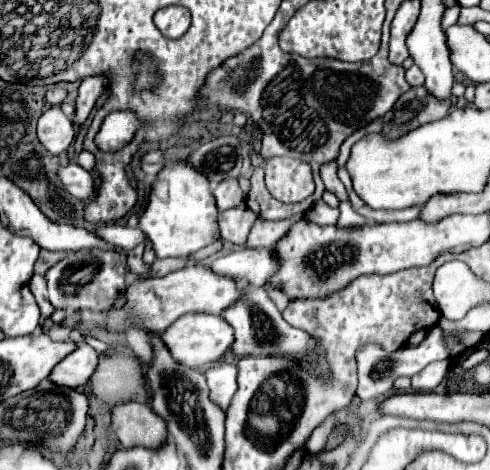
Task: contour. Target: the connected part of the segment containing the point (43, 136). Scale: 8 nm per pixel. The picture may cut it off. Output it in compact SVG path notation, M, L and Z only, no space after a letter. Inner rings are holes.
M50 107L38 119L38 139L48 153L60 155L74 141L74 125L58 107Z

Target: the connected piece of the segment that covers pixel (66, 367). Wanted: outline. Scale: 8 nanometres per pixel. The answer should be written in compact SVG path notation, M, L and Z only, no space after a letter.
M78 343L78 349L72 351L68 357L64 357L50 373L50 381L60 387L82 387L90 379L98 365L98 353L86 345Z

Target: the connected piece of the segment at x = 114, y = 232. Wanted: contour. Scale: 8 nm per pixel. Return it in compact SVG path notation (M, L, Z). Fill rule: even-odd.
M110 223L110 225L100 225L96 229L96 235L100 235L102 239L106 239L108 243L112 243L112 245L116 245L120 249L134 247L136 243L144 243L146 245L144 235L142 235L142 231L138 231L138 227L130 229L126 225L112 225Z

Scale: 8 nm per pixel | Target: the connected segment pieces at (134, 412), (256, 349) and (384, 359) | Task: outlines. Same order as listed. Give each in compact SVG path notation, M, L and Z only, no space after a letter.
M142 403L116 405L112 409L112 431L116 433L124 449L128 447L160 449L164 443L168 443L164 419Z
M248 287L246 295L238 299L232 307L228 307L222 317L234 327L234 345L232 351L242 357L242 355L254 355L254 357L292 357L302 361L306 355L312 355L312 345L314 339L310 339L304 331L298 331L290 327L284 319L282 313L276 309L276 305L268 299L266 291L262 287Z
M434 327L430 333L432 335L428 335L418 347L412 347L412 349L404 347L398 351L384 351L382 347L376 347L376 343L368 343L368 345L360 347L360 351L356 353L356 361L358 361L358 391L356 391L356 395L358 395L358 399L368 401L368 399L390 395L394 391L394 381L398 377L412 377L412 375L420 373L432 361L450 359L448 345L444 343L444 331L440 331L440 327Z

